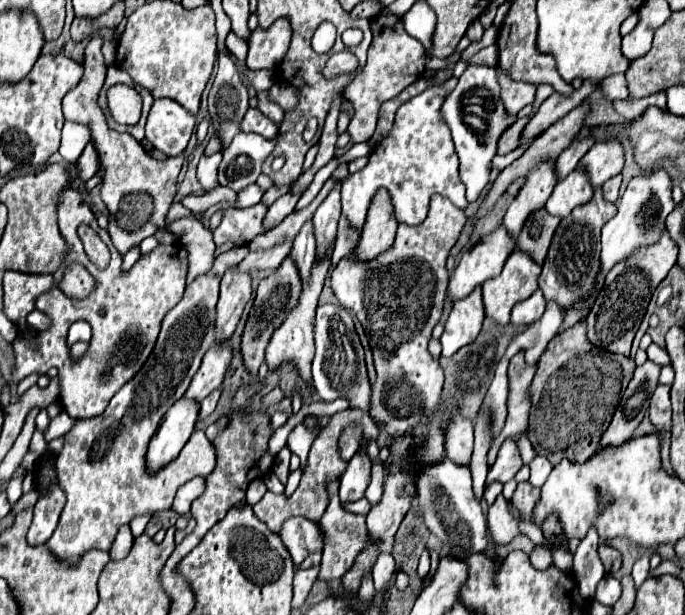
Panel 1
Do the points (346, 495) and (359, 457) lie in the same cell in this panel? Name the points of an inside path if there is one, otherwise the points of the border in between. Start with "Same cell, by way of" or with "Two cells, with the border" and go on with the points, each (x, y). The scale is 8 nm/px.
Same cell, by way of (351, 476)

